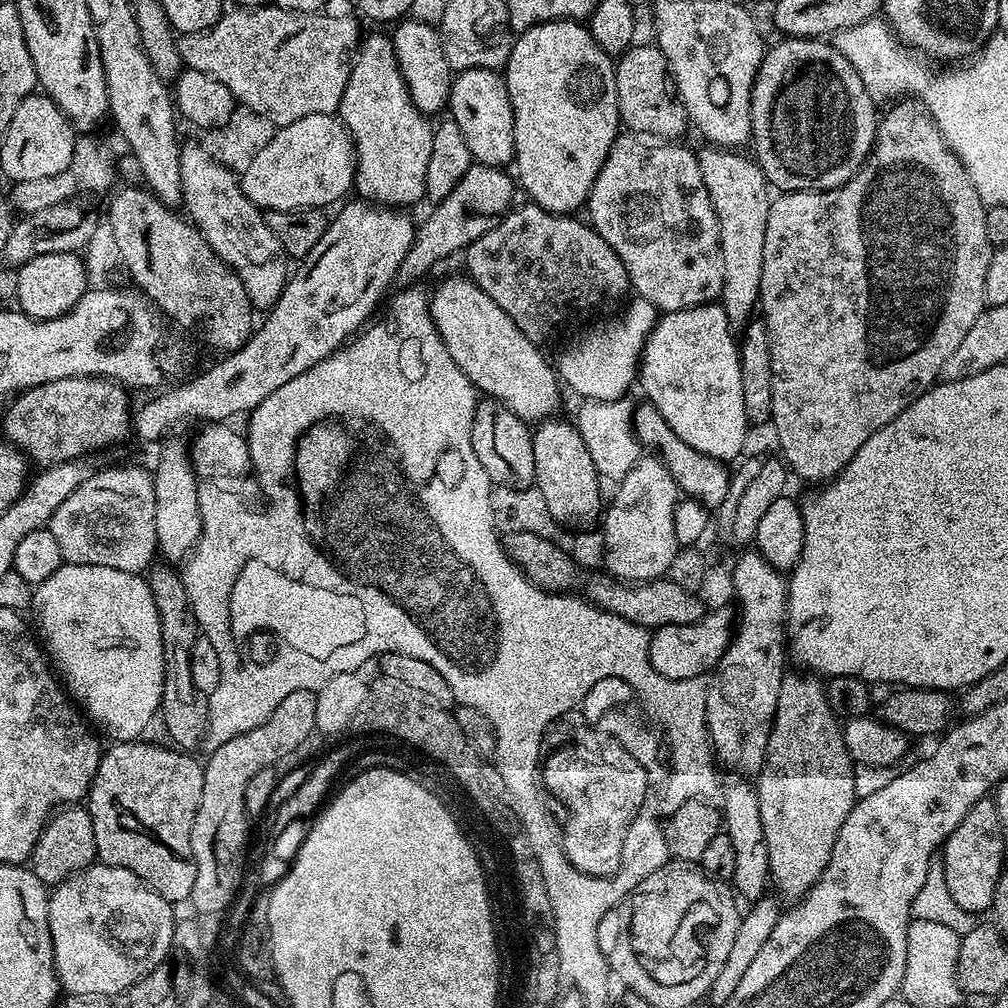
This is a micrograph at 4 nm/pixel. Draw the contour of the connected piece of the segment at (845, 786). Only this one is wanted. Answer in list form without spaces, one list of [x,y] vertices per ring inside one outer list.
[[[789,671],[780,682],[778,706],[772,719],[766,758],[760,775],[754,780],[758,810],[762,810],[762,834],[766,838],[766,854],[770,858],[768,874],[774,888],[777,888],[775,891],[785,901],[788,899],[788,902],[803,900],[822,878],[830,862],[834,842],[838,842],[838,830],[842,830],[846,814],[850,814],[858,799],[854,790],[854,761],[846,750],[841,721],[828,705],[824,684],[815,675],[795,671]]]

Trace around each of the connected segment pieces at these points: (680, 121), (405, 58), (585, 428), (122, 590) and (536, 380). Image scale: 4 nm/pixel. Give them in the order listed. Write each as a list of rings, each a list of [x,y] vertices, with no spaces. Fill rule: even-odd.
[[[655,43],[627,48],[614,64],[616,70],[616,97],[620,123],[636,134],[649,132],[652,138],[680,138],[689,127],[684,103],[676,92],[676,81],[668,69],[668,59]]]
[[[411,18],[401,19],[393,28],[396,29],[390,32],[390,39],[396,47],[398,66],[402,70],[406,90],[410,90],[414,106],[418,106],[418,110],[429,118],[435,117],[435,112],[443,113],[448,107],[454,73],[450,62],[446,62],[439,31],[433,25]]]
[[[631,395],[620,396],[617,400],[581,399],[580,409],[576,412],[574,423],[582,434],[582,442],[586,442],[586,450],[590,450],[590,458],[594,458],[594,466],[598,474],[605,480],[619,482],[630,474],[630,470],[639,462],[642,445],[636,438],[632,428],[634,400]]]
[[[63,563],[35,589],[35,612],[40,623],[39,635],[43,647],[55,671],[62,677],[69,697],[83,709],[87,719],[101,733],[104,731],[112,742],[132,742],[143,737],[140,735],[147,730],[148,723],[157,719],[164,682],[158,606],[147,579],[143,575],[110,566]]]
[[[463,275],[444,280],[430,292],[432,321],[458,370],[470,378],[477,393],[501,400],[526,422],[555,417],[560,408],[558,372],[544,361],[541,349],[471,278]]]

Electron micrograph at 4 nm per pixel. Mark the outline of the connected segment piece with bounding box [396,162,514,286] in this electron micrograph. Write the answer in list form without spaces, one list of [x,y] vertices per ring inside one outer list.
[[[475,162],[468,167],[466,174],[462,174],[462,178],[454,186],[454,190],[450,190],[446,198],[438,201],[433,207],[436,209],[424,221],[419,221],[414,242],[406,258],[402,258],[402,266],[396,275],[396,280],[401,285],[408,286],[419,281],[416,279],[426,275],[439,260],[444,260],[455,252],[463,253],[475,240],[501,227],[500,219],[507,214],[508,208],[513,207],[514,180],[506,173],[504,168]]]

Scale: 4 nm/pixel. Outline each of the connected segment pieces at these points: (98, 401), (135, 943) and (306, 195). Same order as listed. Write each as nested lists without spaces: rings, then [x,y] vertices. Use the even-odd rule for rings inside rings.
[[[71,376],[58,378],[58,382],[46,382],[11,397],[12,405],[4,412],[3,439],[14,448],[26,453],[27,459],[41,469],[52,464],[61,464],[91,457],[91,452],[100,452],[119,440],[124,440],[134,428],[134,408],[128,405],[129,389],[105,376]]]
[[[99,862],[55,885],[48,897],[48,925],[61,989],[69,996],[111,998],[161,967],[167,961],[164,959],[168,951],[173,951],[176,938],[178,920],[172,917],[172,908],[169,901],[162,899],[130,870]]]
[[[312,114],[281,125],[270,142],[253,156],[251,165],[239,175],[238,183],[252,204],[261,210],[323,209],[353,189],[355,176],[356,148],[348,128],[337,115]]]

